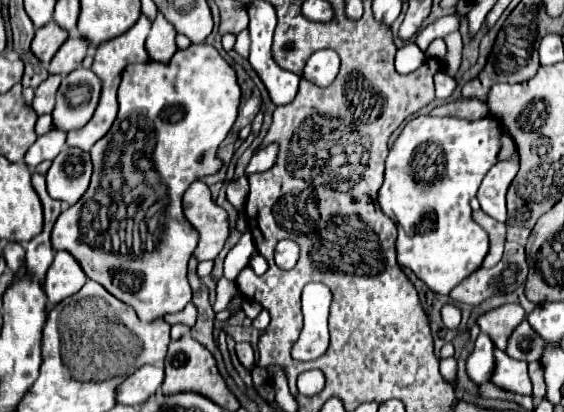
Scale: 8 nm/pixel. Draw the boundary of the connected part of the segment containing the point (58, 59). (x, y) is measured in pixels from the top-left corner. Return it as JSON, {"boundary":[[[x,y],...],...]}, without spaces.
{"boundary":[[[72,32],[66,38],[66,42],[60,46],[60,50],[54,54],[54,58],[48,66],[48,72],[50,74],[68,74],[70,70],[74,70],[82,64],[86,50],[88,50],[88,44],[76,32]]]}

